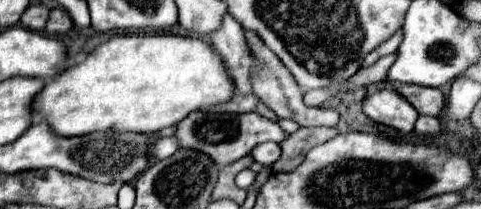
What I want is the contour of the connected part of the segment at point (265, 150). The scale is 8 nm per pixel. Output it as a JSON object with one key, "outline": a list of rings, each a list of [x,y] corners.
{"outline":[[[264,142],[264,144],[260,144],[260,146],[256,146],[254,150],[252,150],[252,156],[254,156],[254,160],[256,162],[260,162],[260,164],[264,164],[264,166],[272,166],[278,158],[280,158],[280,146],[278,144],[274,144],[274,142]]]}

